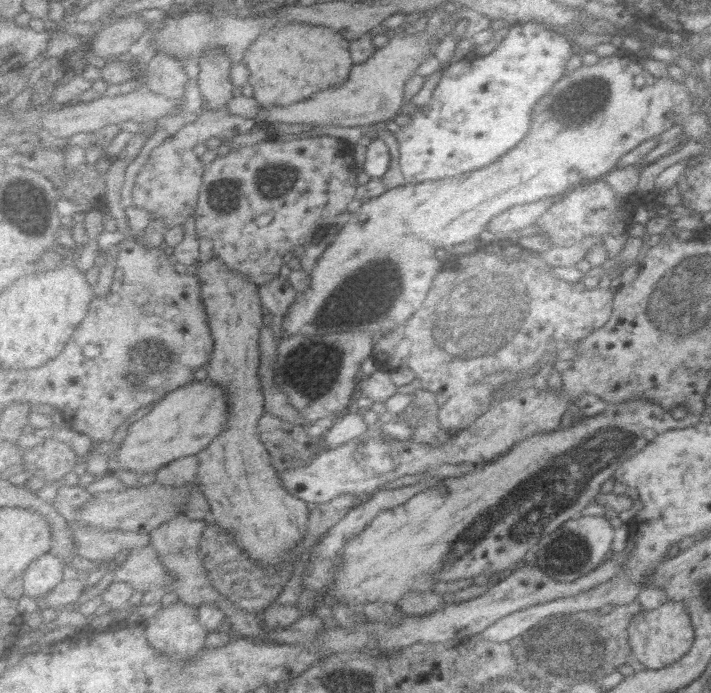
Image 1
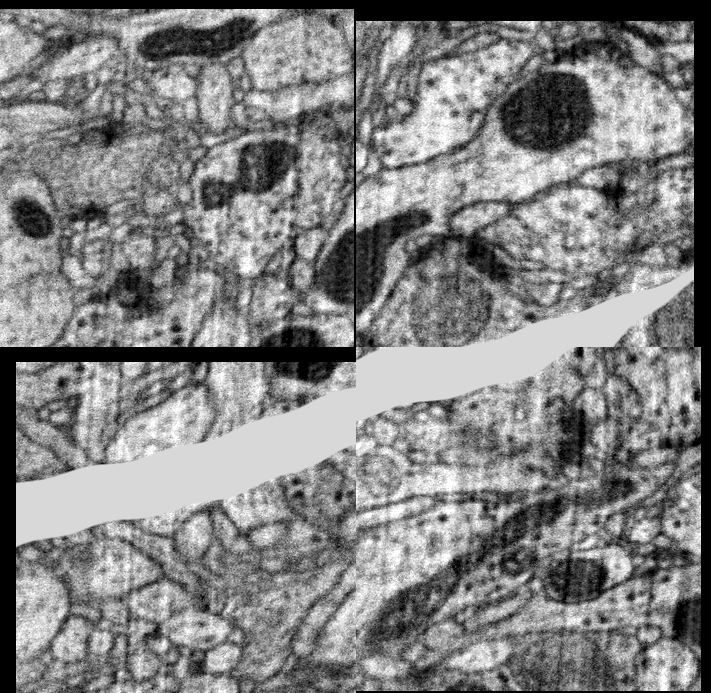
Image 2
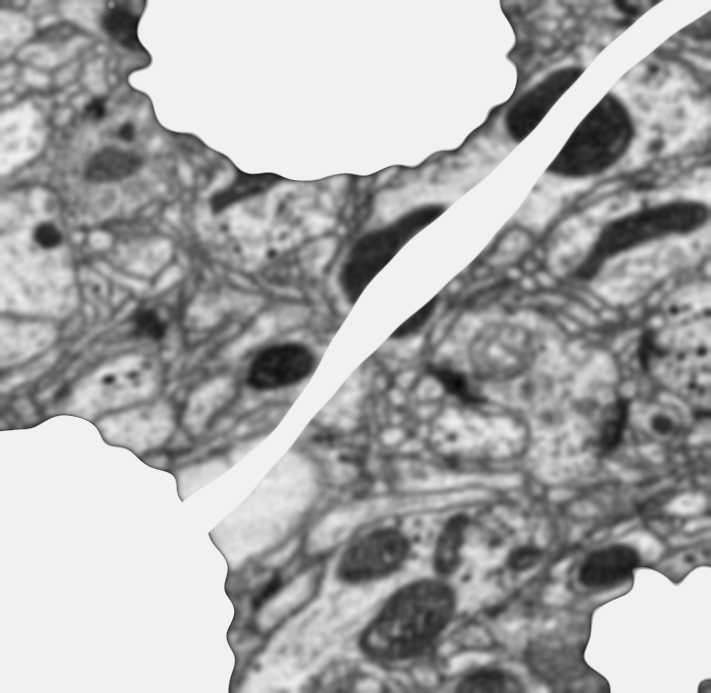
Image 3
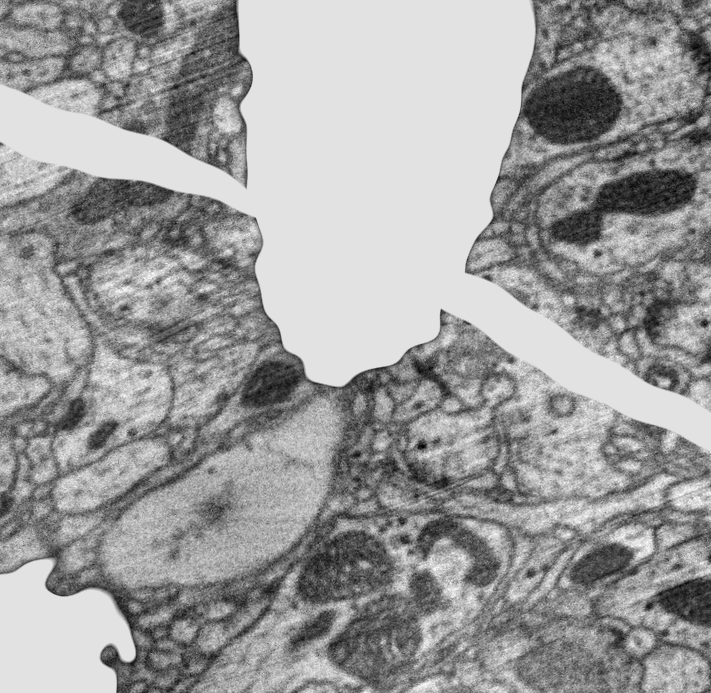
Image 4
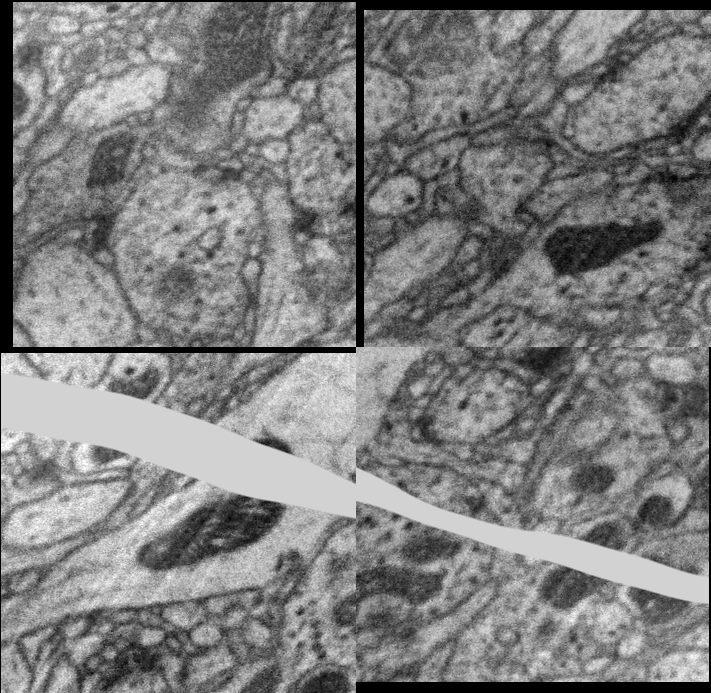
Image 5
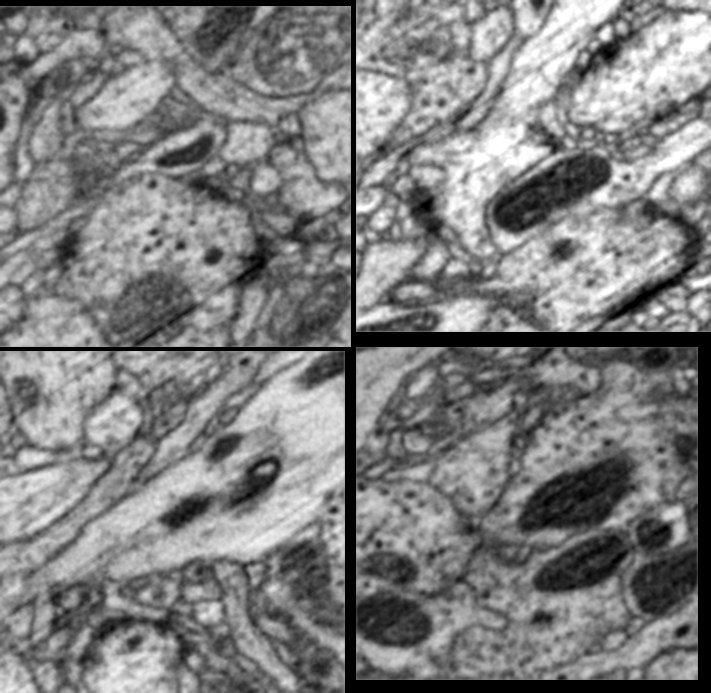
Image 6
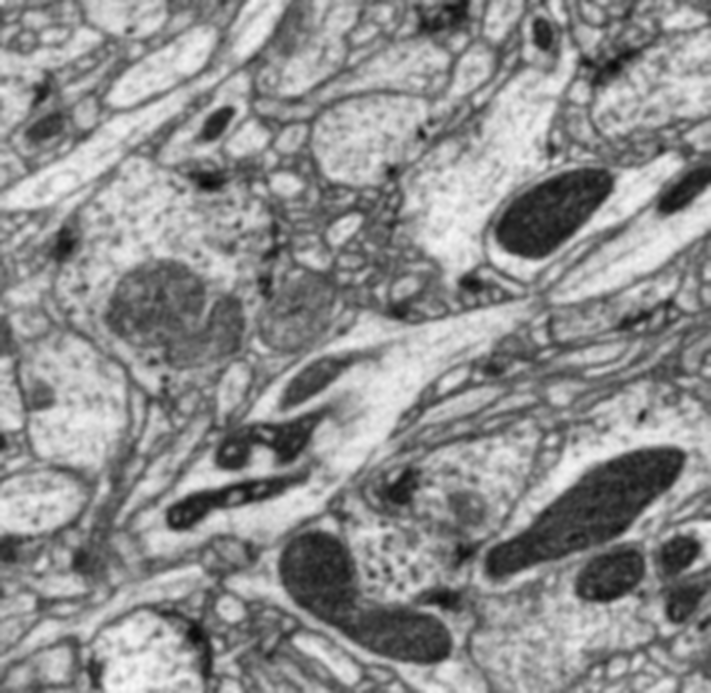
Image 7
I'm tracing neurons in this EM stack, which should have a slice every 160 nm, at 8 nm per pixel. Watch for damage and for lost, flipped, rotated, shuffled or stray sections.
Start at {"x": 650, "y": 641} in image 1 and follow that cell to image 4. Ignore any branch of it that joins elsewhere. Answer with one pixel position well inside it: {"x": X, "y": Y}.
{"x": 674, "y": 675}

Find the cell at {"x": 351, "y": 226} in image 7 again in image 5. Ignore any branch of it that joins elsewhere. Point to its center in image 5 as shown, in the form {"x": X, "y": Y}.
{"x": 398, "y": 195}

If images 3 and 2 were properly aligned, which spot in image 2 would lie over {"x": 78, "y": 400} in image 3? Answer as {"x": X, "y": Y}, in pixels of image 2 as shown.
{"x": 102, "y": 411}

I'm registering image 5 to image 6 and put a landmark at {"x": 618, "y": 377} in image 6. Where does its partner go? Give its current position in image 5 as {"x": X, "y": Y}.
{"x": 637, "y": 349}

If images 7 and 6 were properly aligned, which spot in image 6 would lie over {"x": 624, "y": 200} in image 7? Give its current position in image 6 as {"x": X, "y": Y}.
{"x": 624, "y": 185}

